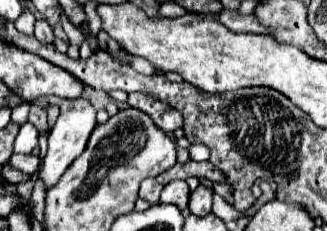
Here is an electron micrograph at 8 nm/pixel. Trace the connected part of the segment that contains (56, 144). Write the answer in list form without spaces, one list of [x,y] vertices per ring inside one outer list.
[[[54,95],[42,96],[30,101],[30,103],[44,107],[54,105],[60,108],[60,116],[58,116],[56,124],[50,130],[48,154],[44,158],[44,166],[42,166],[42,172],[40,172],[40,178],[44,180],[46,188],[50,188],[50,186],[54,186],[58,182],[58,178],[66,172],[66,168],[84,152],[88,138],[90,138],[92,130],[96,128],[96,108],[88,100],[84,100],[84,98],[70,100],[62,99]]]

